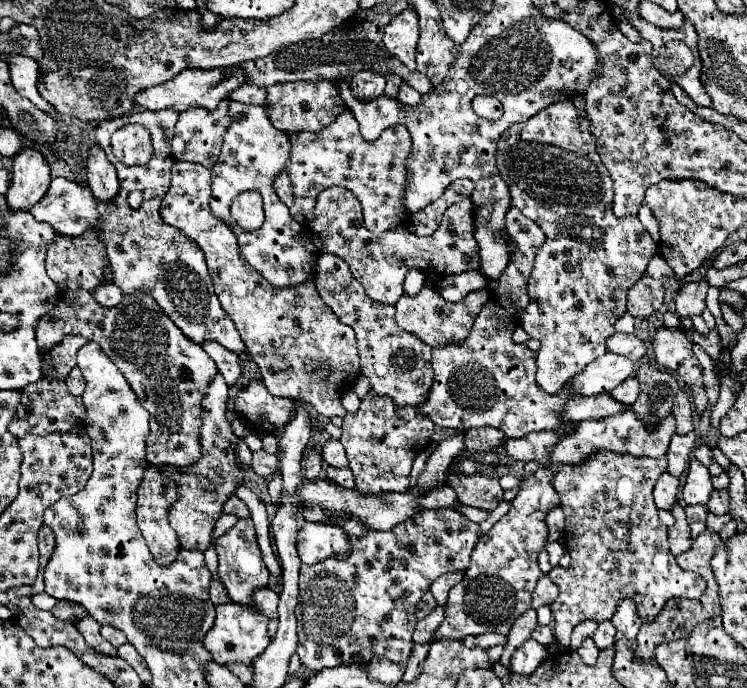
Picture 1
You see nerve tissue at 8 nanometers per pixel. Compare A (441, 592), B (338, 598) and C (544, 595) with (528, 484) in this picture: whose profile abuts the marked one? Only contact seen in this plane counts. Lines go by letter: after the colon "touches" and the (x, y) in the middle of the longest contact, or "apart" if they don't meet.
A: touches (451, 588)
B: touches (471, 553)
C: touches (533, 590)

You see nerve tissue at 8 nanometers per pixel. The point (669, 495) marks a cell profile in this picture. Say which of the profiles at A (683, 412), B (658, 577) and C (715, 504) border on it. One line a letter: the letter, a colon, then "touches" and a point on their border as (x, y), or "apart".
A: apart
B: touches (652, 491)
C: apart

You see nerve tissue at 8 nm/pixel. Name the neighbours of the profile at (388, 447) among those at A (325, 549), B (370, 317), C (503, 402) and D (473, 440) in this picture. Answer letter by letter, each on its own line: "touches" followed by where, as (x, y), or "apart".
A: apart
B: touches (395, 402)
C: touches (427, 415)
D: apart

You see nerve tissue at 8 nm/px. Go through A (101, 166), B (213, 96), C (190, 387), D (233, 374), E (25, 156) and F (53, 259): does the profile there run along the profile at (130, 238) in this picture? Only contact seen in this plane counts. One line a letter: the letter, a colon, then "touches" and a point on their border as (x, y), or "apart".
A: touches (117, 181)
B: touches (160, 109)
C: touches (166, 314)
D: touches (221, 345)
E: touches (43, 196)
F: touches (98, 236)

